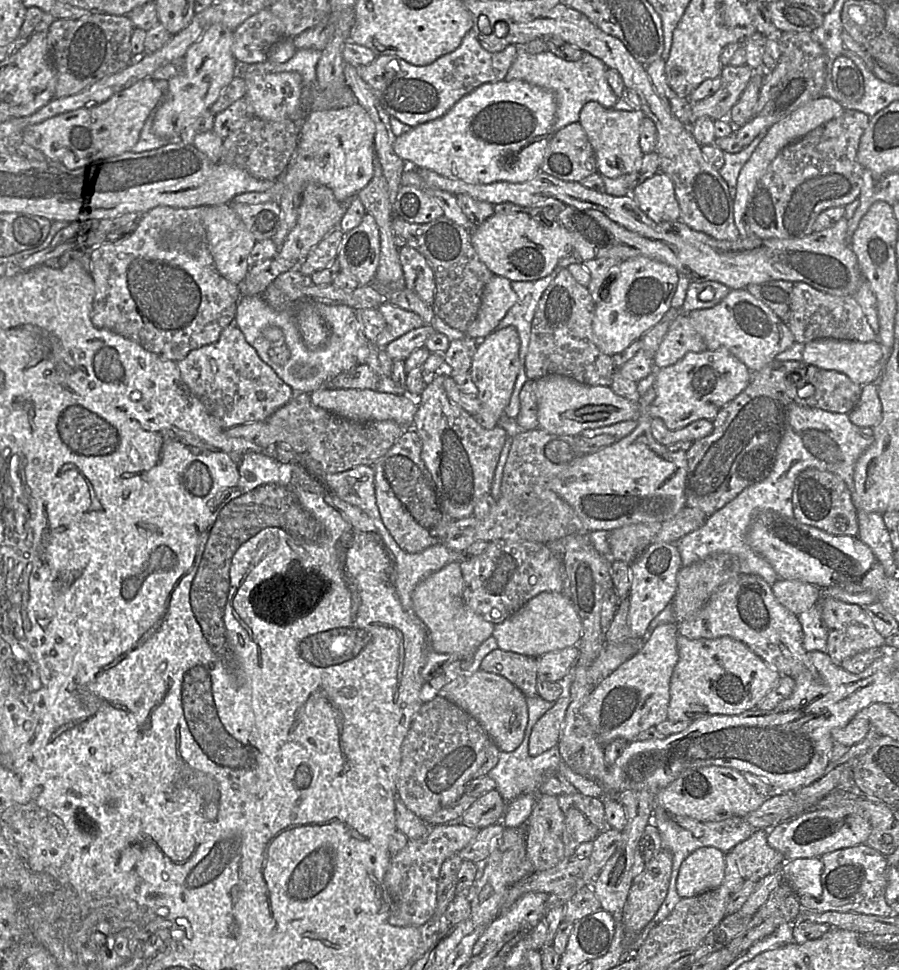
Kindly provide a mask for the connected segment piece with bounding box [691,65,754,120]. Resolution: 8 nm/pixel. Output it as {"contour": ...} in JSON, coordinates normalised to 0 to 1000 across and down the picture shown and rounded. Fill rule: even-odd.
{"contour":[[[832,67],[805,68],[802,76],[802,89],[793,98],[773,105],[769,105],[769,118],[773,123],[790,122],[803,124],[811,120],[814,110],[824,100],[838,76]]]}

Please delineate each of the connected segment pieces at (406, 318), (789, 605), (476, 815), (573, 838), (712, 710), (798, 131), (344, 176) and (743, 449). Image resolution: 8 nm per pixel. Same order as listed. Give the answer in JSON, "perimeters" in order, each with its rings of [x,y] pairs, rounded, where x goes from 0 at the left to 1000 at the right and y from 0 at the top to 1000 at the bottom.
{"perimeters":[[[[427,310],[420,318],[428,330],[427,339],[417,352],[423,359],[427,359],[451,343],[473,335],[464,323],[451,320],[432,310]]],[[[864,598],[858,603],[863,619],[884,634],[900,629],[913,618],[913,608],[889,598]]],[[[547,814],[529,826],[515,838],[512,847],[521,853],[538,855],[557,846],[563,828],[554,814]]],[[[641,833],[630,836],[625,867],[628,885],[638,882],[641,874],[652,868],[660,868],[667,856],[657,849],[651,840]]],[[[753,656],[754,682],[745,701],[742,742],[772,744],[791,737],[821,737],[841,730],[860,711],[869,696],[828,663],[804,656],[765,659]]],[[[911,100],[891,109],[869,125],[859,129],[853,134],[850,142],[838,156],[833,165],[825,172],[820,185],[816,200],[815,218],[818,232],[820,233],[822,238],[822,244],[831,244],[826,234],[826,229],[829,229],[829,222],[832,215],[834,202],[838,201],[838,195],[844,185],[852,178],[855,170],[862,164],[865,158],[871,153],[892,142],[901,135],[933,120],[938,116],[938,114],[938,109],[930,103],[922,100]]],[[[399,106],[378,112],[344,115],[335,127],[329,157],[313,181],[305,187],[304,193],[294,198],[265,200],[256,209],[309,209],[316,193],[335,200],[346,188],[368,195],[376,207],[396,203],[416,182],[417,134],[414,122]]],[[[835,392],[823,406],[800,423],[792,433],[793,444],[788,449],[770,456],[763,465],[763,523],[779,525],[789,533],[829,503],[854,491],[873,443],[877,415],[874,408],[868,404]]]]}

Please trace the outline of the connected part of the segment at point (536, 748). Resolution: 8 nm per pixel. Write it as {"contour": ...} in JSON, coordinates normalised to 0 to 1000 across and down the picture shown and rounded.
{"contour":[[[636,689],[626,703],[626,713],[615,728],[595,745],[588,759],[587,776],[600,779],[621,766],[625,757],[628,736],[634,725],[633,706],[636,702]]]}

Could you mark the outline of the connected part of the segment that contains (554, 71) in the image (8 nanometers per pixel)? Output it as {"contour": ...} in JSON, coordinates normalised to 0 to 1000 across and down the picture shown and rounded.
{"contour":[[[577,48],[574,60],[560,84],[583,82],[613,94],[618,103],[616,128],[616,137],[618,137],[626,131],[643,126],[645,114],[653,105],[663,104],[673,111],[682,112],[689,101],[675,85],[675,71],[666,60],[655,55],[650,55],[642,63],[630,63],[610,53],[591,56]]]}

